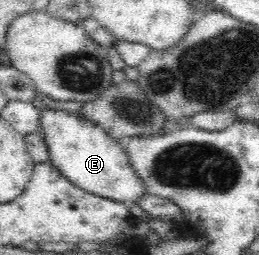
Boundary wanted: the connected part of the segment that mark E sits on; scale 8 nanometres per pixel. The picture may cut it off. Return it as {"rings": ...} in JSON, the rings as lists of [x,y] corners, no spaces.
{"rings":[[[44,110],[40,113],[41,134],[49,148],[51,163],[81,190],[100,198],[108,198],[125,206],[138,204],[148,192],[131,165],[128,153],[118,140],[78,113]]]}

